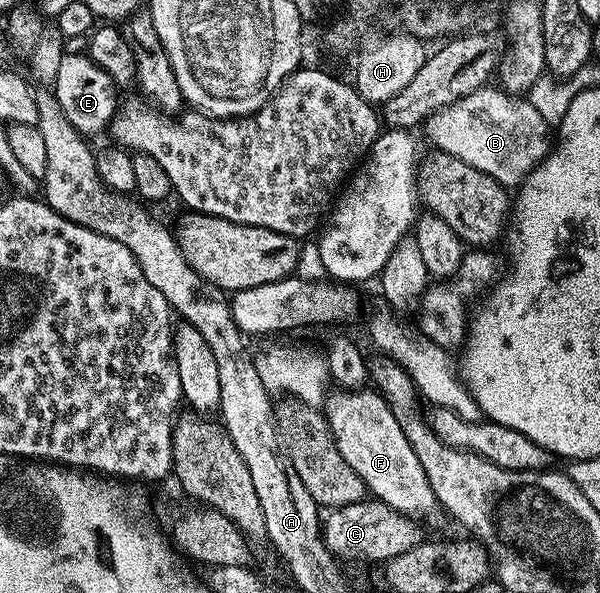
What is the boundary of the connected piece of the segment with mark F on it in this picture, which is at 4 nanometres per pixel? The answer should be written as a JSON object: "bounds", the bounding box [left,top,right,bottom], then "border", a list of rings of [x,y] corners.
{"bounds":[324,390,439,521],"border":[[[331,390],[326,397],[324,414],[332,429],[336,449],[340,449],[340,457],[348,461],[373,498],[415,521],[439,514],[438,498],[432,493],[432,485],[428,485],[428,477],[424,477],[420,460],[412,453],[412,445],[408,445],[400,421],[396,421],[392,409],[377,390]]]}

